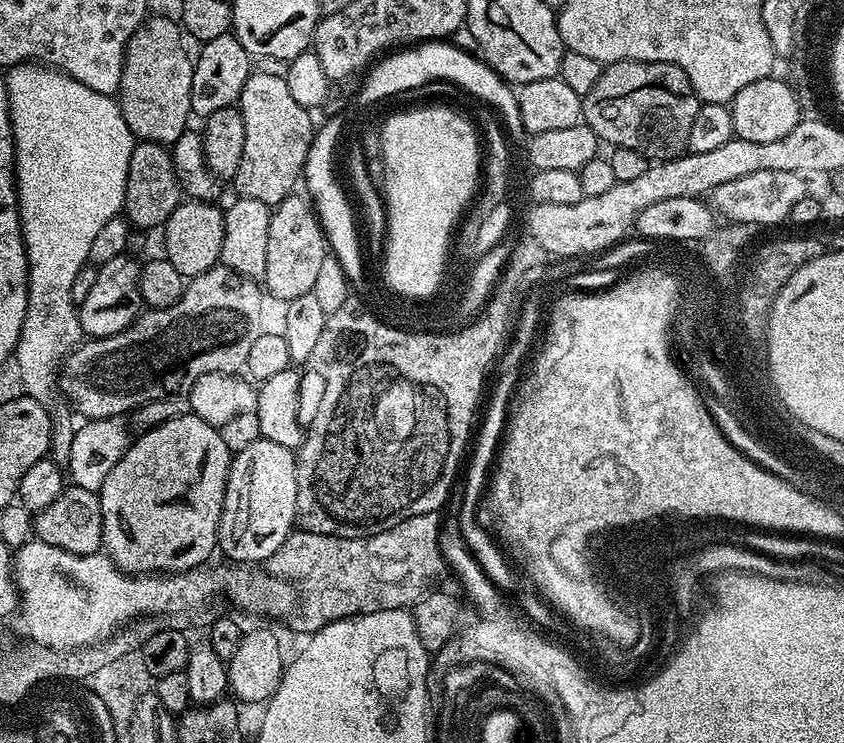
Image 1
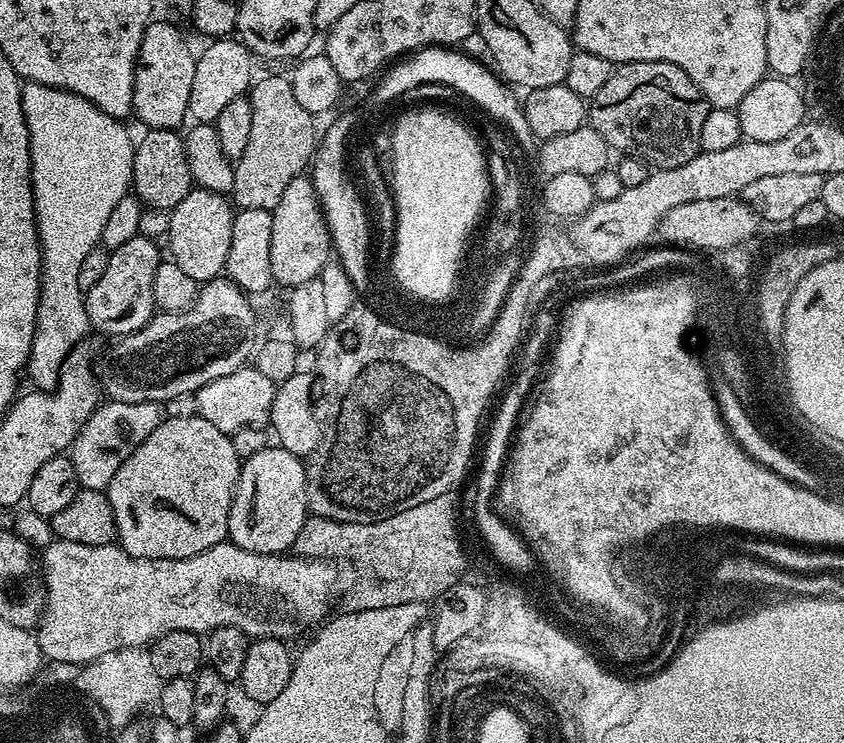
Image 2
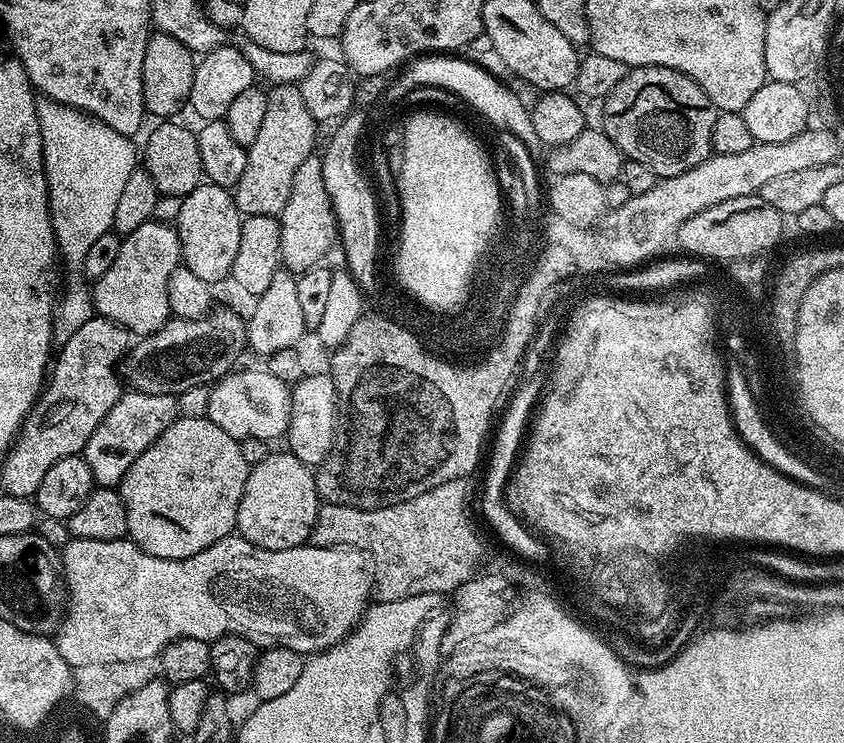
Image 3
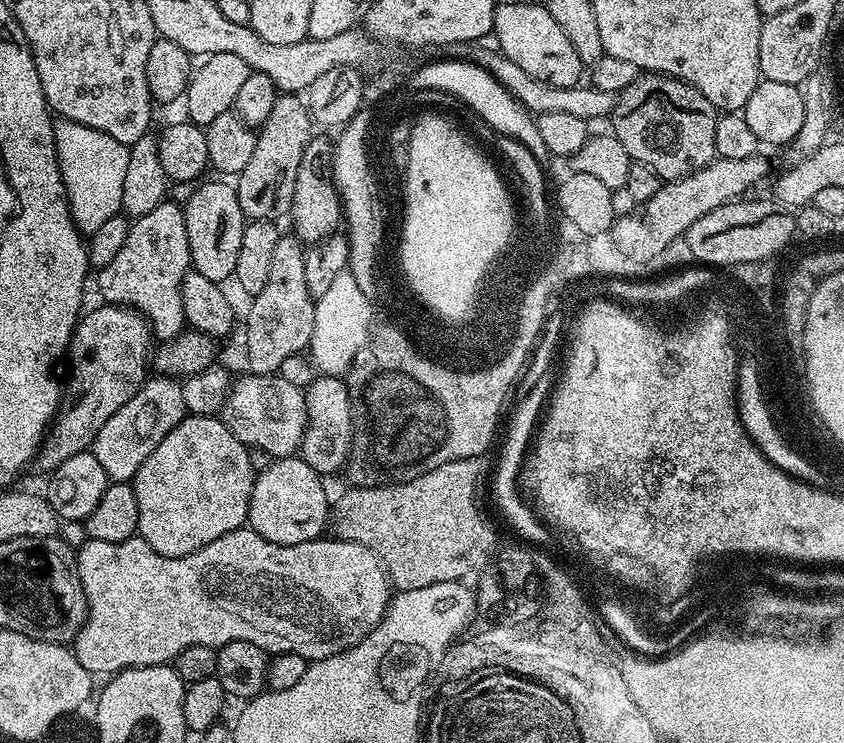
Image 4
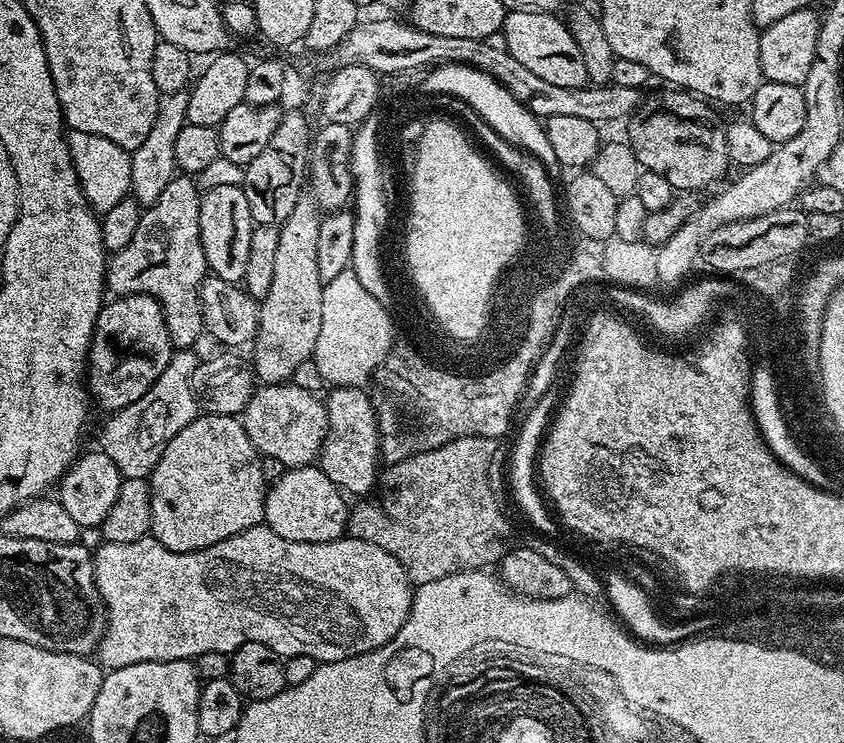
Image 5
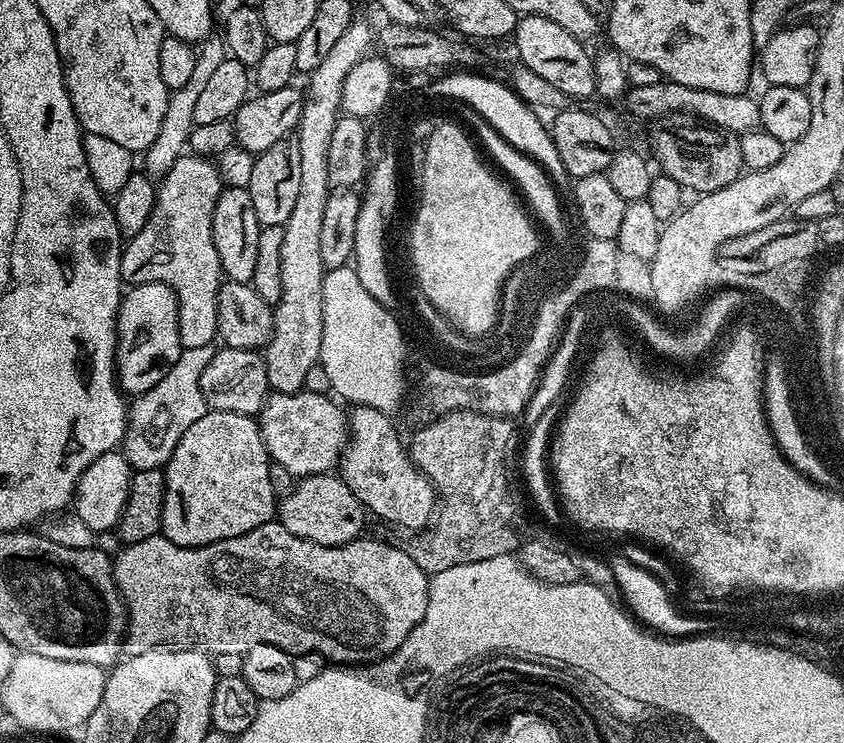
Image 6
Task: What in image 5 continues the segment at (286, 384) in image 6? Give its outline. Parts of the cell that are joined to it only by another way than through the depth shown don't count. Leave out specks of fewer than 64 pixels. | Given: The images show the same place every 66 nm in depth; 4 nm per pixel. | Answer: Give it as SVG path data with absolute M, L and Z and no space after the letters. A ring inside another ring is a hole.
M302 194L290 210L290 214L279 225L278 250L274 257L274 278L270 281L270 294L259 301L260 317L258 330L252 343L253 356L250 356L253 371L263 384L287 383L295 377L302 362L315 355L319 331L322 330L322 290L325 281L318 278L318 226L322 219L322 210L310 194Z

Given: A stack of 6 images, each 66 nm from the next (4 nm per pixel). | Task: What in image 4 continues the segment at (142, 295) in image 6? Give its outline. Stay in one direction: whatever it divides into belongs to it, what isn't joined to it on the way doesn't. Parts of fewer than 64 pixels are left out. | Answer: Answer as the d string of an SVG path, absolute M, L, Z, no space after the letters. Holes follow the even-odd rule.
M100 302L97 308L90 308L79 317L66 353L69 376L66 392L72 395L72 405L61 407L34 461L34 468L43 474L52 473L66 462L66 458L89 451L98 430L102 430L108 419L134 398L146 379L144 371L150 368L154 335L149 321L135 308L126 308L123 304Z

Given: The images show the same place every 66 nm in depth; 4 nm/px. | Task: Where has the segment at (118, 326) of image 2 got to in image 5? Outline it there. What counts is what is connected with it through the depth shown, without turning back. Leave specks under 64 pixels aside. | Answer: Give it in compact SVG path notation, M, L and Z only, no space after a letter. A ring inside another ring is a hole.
M176 174L166 186L166 190L159 195L158 200L141 211L138 230L134 230L134 238L130 238L129 244L115 252L106 264L106 288L113 297L146 294L159 302L164 311L173 349L176 350L191 349L192 343L199 336L205 335L204 319L200 313L200 283L209 275L209 271L200 237L202 192L201 189L196 189L196 184L192 180L195 179L191 175Z

